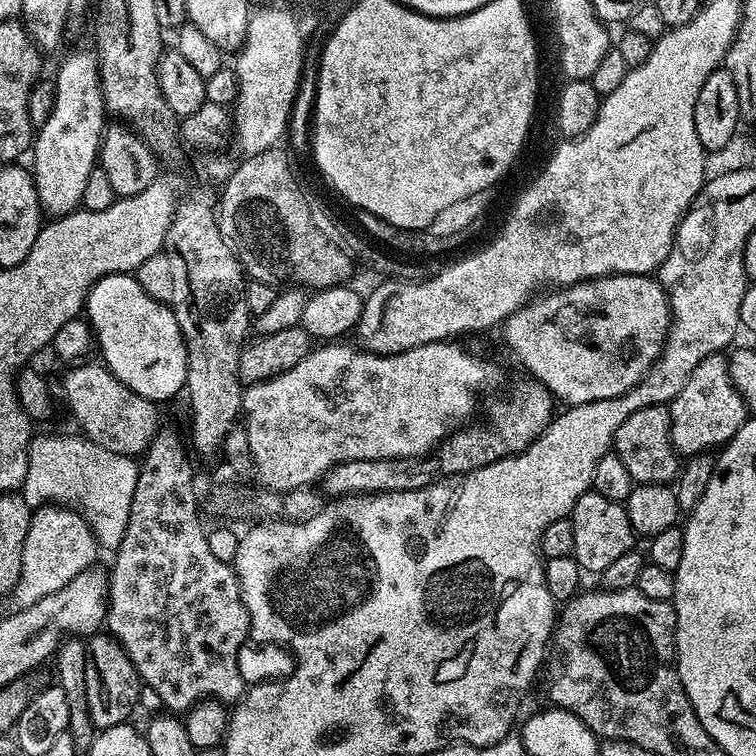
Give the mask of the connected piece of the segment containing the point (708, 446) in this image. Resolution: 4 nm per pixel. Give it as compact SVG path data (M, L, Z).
M723 353L708 355L692 371L686 386L669 404L672 444L679 455L690 457L714 450L732 440L747 419L748 406L729 373L729 359Z

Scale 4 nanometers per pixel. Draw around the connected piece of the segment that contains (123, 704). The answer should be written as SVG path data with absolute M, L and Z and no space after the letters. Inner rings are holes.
M102 632L94 634L89 637L85 645L84 684L91 722L98 730L123 724L139 703L142 682L136 673L136 668L125 654L124 648L111 635Z

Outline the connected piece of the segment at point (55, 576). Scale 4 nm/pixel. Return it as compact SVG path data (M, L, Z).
M41 506L35 509L22 550L20 577L10 593L11 607L16 610L28 608L46 598L46 594L62 590L62 586L82 574L82 570L97 563L96 552L96 535L79 512L67 506Z

